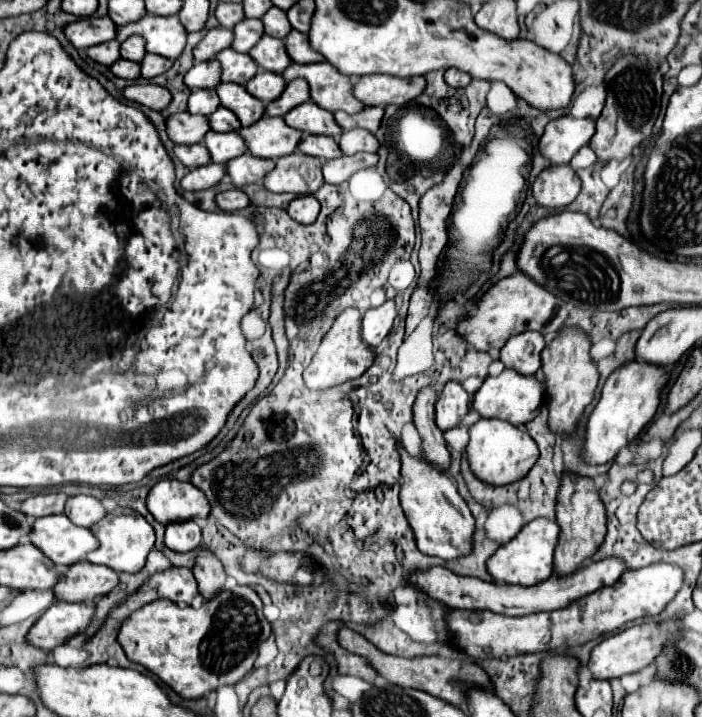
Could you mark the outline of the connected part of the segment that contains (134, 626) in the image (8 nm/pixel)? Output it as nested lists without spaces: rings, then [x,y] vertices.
[[[249,586],[219,592],[199,610],[179,608],[171,600],[155,600],[119,630],[119,644],[127,658],[157,674],[183,698],[201,698],[219,686],[237,684],[255,666],[257,648],[271,636],[271,624],[263,616],[263,602]]]

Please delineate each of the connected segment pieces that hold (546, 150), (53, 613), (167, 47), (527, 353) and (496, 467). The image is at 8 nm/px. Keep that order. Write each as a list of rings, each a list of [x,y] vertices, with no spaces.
[[[561,116],[545,126],[539,140],[539,154],[549,164],[567,164],[575,152],[591,140],[595,132],[595,120]]]
[[[55,602],[29,630],[27,640],[43,650],[53,650],[71,636],[85,632],[95,608],[83,602]]]
[[[145,14],[137,22],[117,26],[117,42],[123,42],[133,34],[145,40],[147,52],[171,60],[181,54],[187,38],[187,32],[177,16],[151,16],[151,14]]]
[[[521,332],[505,342],[501,348],[501,362],[507,368],[515,368],[525,376],[531,376],[541,366],[541,350],[545,348],[545,340],[539,332]]]
[[[481,418],[469,428],[469,434],[471,438],[467,444],[467,458],[469,458],[471,470],[485,482],[495,482],[495,484],[515,482],[517,478],[525,476],[539,458],[539,448],[535,440],[525,430],[515,428],[505,420]]]

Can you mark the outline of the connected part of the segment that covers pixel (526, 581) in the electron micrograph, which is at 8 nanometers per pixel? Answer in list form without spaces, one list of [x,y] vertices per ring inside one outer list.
[[[535,518],[527,526],[523,526],[523,530],[511,542],[499,546],[499,550],[487,560],[487,570],[491,570],[495,580],[503,584],[533,586],[537,582],[543,582],[551,576],[551,560],[559,542],[559,534],[561,528],[557,522],[547,518]]]

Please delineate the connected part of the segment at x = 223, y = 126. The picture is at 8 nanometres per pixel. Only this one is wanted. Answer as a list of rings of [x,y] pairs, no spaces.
[[[219,106],[211,116],[209,116],[209,126],[213,132],[233,132],[239,130],[241,124],[235,118],[235,114],[223,106]]]

